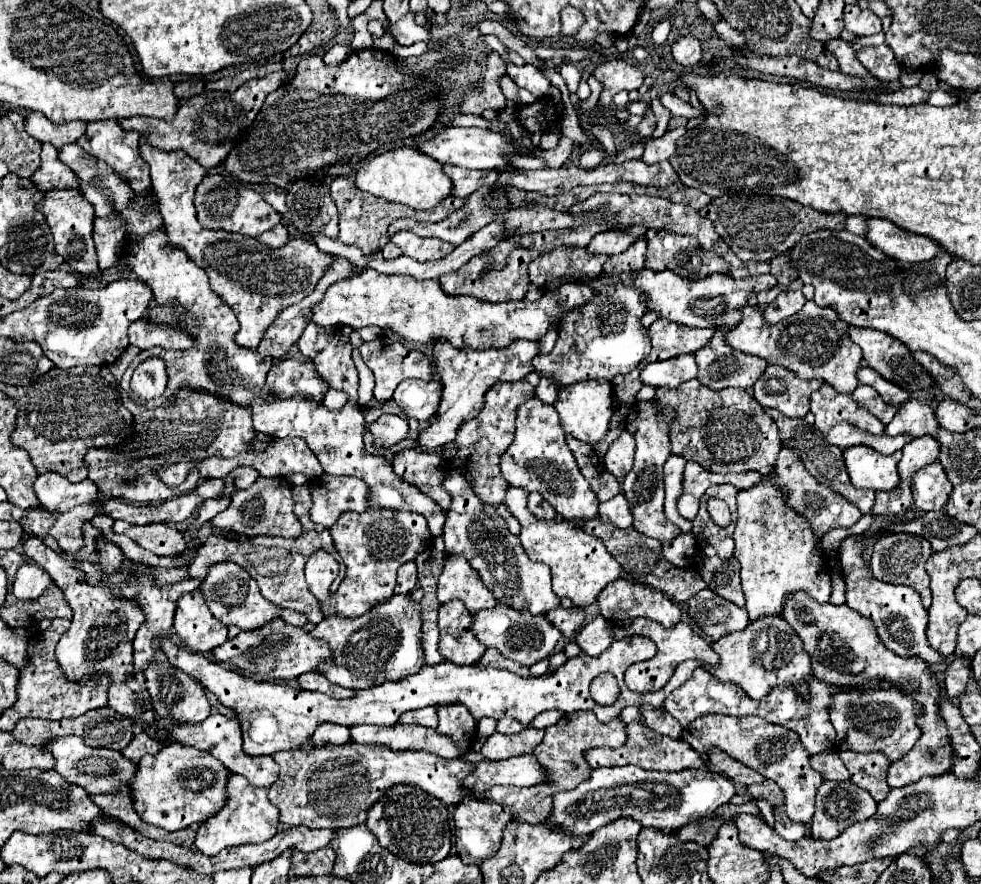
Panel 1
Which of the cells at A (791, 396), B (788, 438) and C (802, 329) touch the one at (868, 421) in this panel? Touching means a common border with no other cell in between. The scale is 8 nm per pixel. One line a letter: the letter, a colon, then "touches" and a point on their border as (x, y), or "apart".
A: touches (811, 394)
B: touches (818, 429)
C: touches (836, 390)

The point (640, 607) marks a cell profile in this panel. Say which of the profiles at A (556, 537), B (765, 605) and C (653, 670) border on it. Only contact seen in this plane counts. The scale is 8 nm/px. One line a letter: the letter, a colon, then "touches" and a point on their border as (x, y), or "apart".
A: touches (604, 587)
B: apart
C: touches (651, 619)

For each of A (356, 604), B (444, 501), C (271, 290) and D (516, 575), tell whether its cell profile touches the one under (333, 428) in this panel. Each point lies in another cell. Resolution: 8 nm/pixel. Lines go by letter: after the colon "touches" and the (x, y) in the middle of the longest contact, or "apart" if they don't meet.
A: touches (406, 511)
B: touches (416, 487)
C: touches (211, 289)
D: touches (444, 524)

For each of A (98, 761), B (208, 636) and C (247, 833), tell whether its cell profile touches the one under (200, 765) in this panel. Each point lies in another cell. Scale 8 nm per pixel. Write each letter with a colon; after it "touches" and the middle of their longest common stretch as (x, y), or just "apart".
A: touches (136, 774)
B: apart
C: touches (224, 805)

